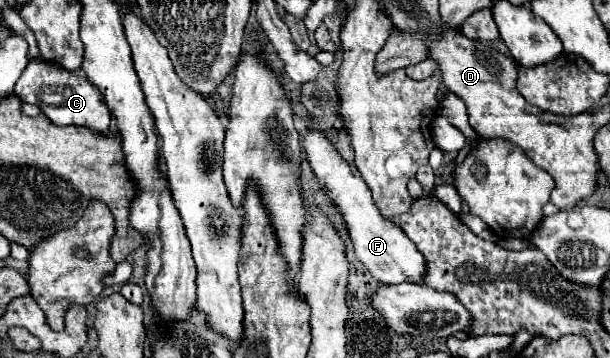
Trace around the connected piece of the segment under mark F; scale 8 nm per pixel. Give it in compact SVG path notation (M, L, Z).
M308 129L304 135L304 149L308 153L308 161L312 171L316 173L318 181L328 189L330 199L336 203L344 221L348 225L350 239L354 243L356 257L364 263L364 267L382 283L398 285L398 283L424 283L426 275L426 261L424 255L416 249L416 245L406 237L406 233L390 219L384 219L374 205L370 187L364 179L352 175L350 165L340 157L340 153L332 147L332 143L322 137L318 129Z

